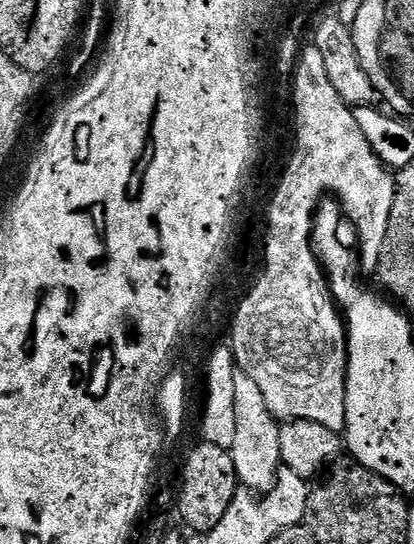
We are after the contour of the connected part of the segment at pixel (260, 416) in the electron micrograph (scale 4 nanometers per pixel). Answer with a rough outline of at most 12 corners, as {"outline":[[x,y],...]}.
{"outline":[[238,370],[236,438],[241,487],[271,493],[282,466],[281,425],[260,386]]}

